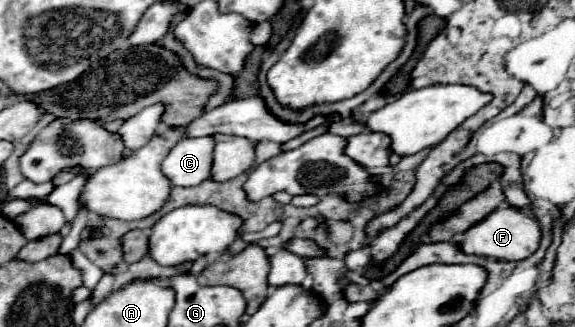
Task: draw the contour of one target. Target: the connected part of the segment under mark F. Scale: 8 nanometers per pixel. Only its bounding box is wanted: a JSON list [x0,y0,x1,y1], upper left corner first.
[461,204,541,262]

